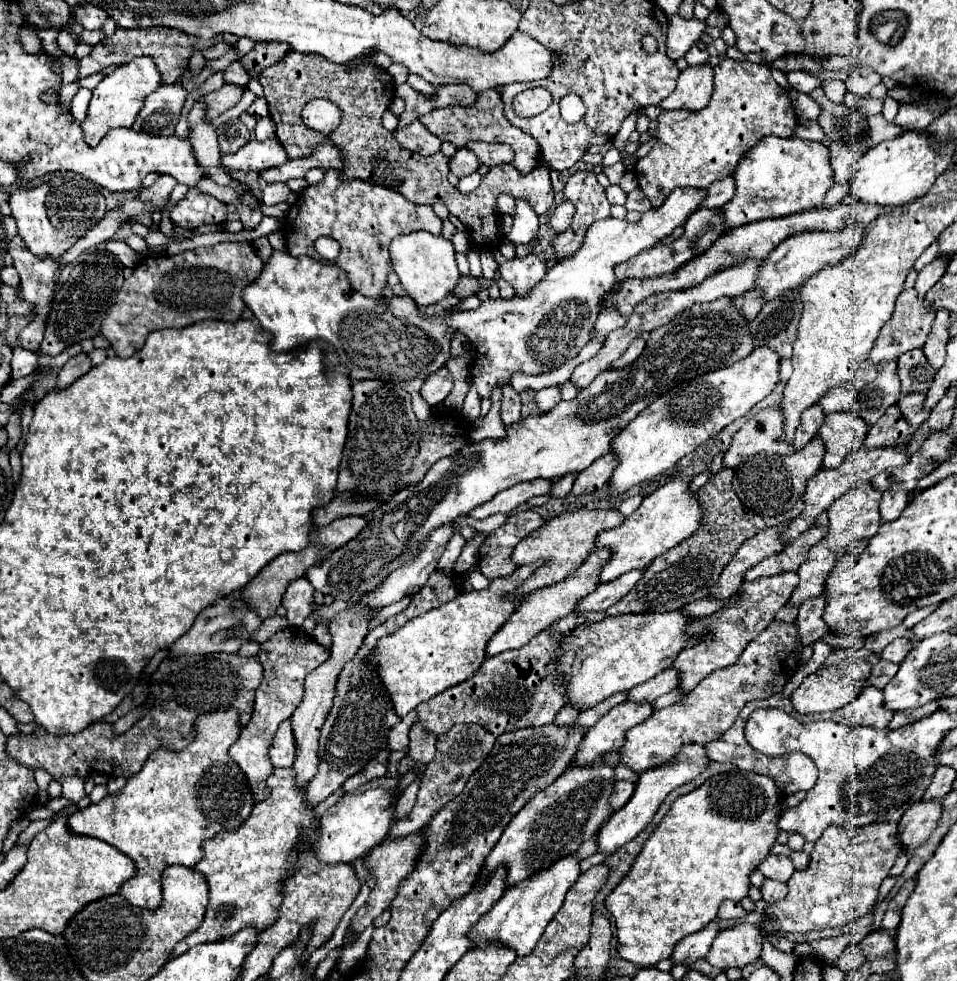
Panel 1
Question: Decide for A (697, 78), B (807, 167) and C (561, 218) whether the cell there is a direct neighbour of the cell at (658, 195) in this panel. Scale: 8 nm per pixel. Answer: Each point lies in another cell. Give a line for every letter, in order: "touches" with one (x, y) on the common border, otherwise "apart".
A: touches (700, 108)
B: touches (756, 144)
C: apart

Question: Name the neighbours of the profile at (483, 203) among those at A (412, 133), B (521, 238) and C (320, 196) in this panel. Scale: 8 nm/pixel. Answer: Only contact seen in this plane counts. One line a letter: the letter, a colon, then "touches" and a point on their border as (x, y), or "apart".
A: touches (412, 150)
B: touches (530, 203)
C: touches (386, 187)

